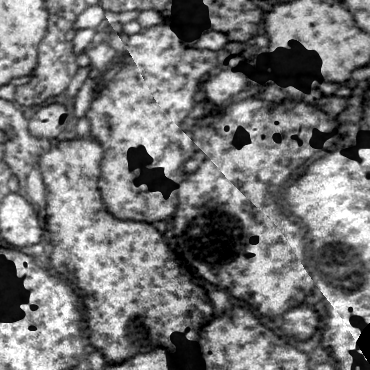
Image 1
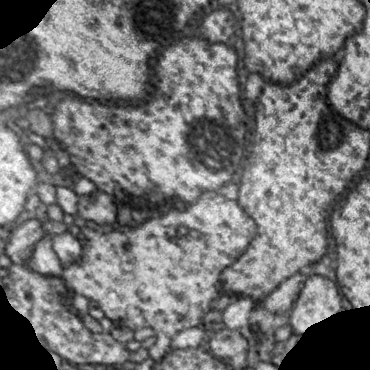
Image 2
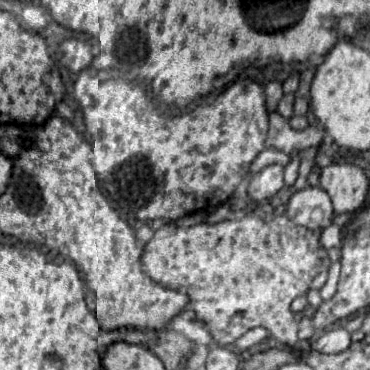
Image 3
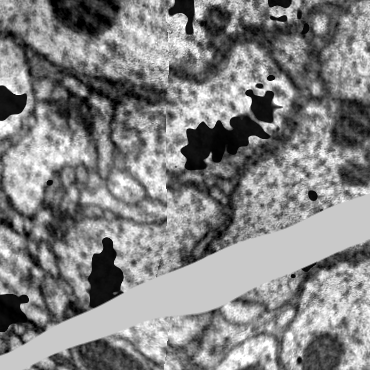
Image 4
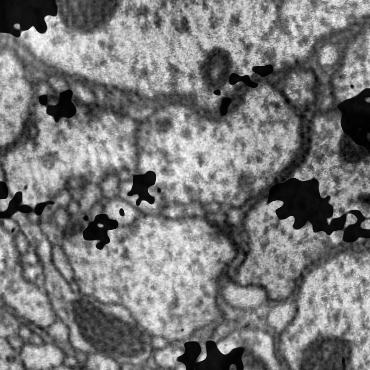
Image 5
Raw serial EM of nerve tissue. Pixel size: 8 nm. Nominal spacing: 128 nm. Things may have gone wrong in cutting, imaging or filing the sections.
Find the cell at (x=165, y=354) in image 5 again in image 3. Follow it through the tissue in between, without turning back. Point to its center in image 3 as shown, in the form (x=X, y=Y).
(x=221, y=364)

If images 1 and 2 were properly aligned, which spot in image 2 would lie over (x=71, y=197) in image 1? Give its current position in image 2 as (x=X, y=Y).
(x=262, y=278)

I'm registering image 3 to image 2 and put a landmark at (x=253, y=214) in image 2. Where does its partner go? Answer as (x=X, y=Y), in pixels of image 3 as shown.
(x=139, y=260)

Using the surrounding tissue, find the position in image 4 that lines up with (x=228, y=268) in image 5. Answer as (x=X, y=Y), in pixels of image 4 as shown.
(x=220, y=235)

